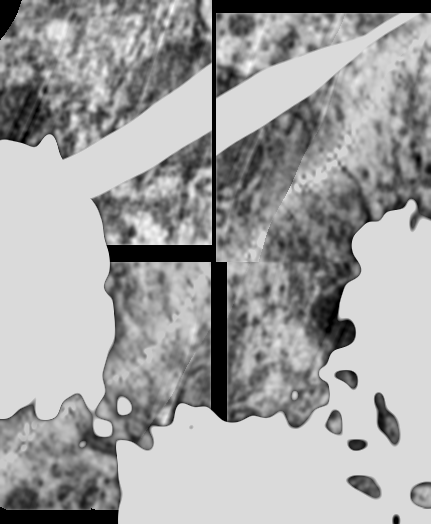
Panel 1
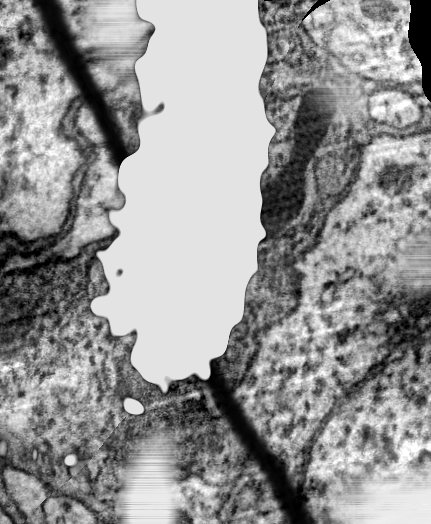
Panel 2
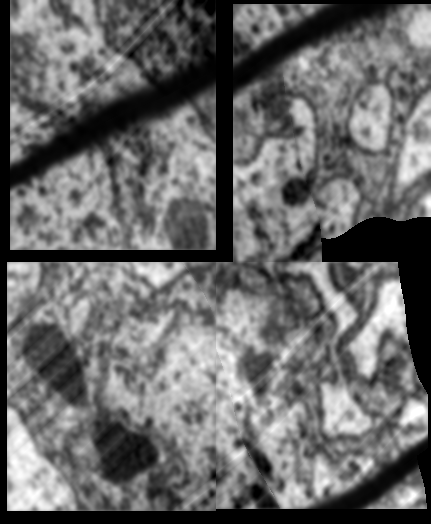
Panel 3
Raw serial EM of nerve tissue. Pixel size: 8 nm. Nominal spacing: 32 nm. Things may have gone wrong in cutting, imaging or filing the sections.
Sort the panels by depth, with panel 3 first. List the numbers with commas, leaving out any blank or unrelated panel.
3, 1, 2

